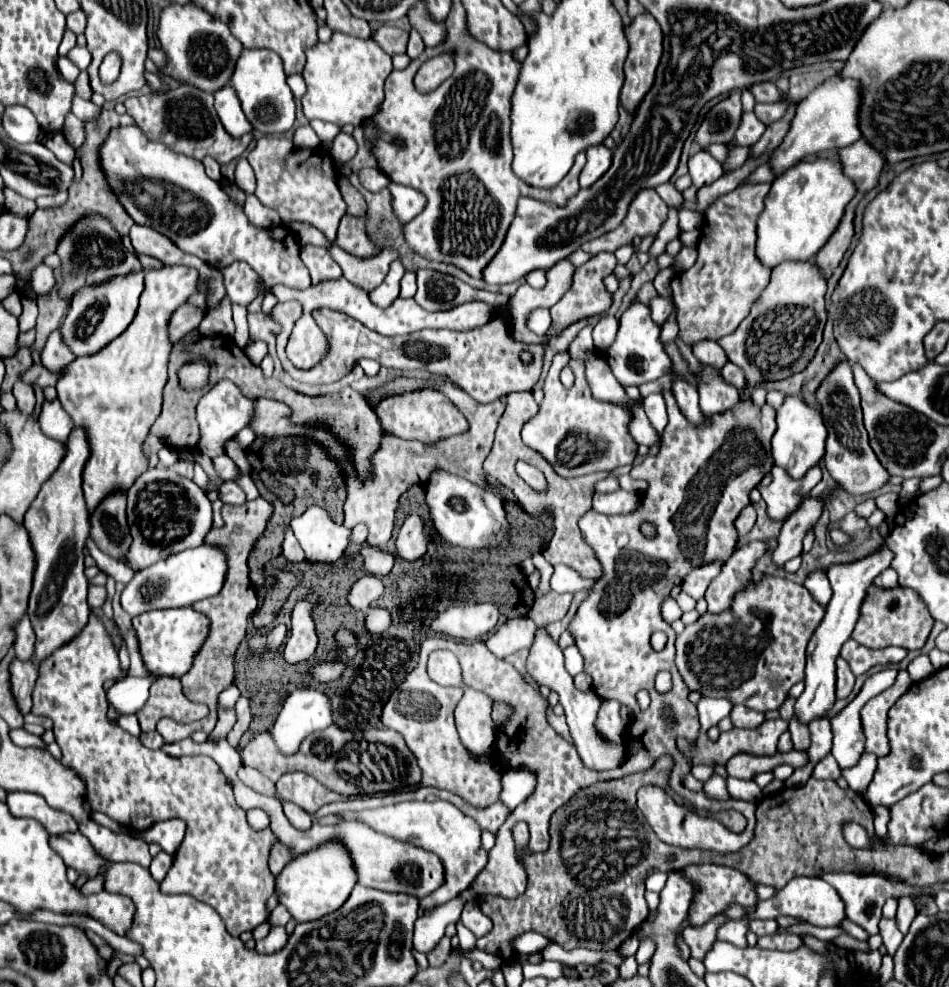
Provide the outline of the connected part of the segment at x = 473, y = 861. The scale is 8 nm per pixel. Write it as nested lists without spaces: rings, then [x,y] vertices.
[[[424,800],[424,802],[400,802],[376,810],[366,810],[360,814],[346,812],[348,820],[362,820],[368,826],[372,826],[378,832],[384,832],[396,840],[414,840],[416,846],[436,852],[446,868],[446,882],[436,892],[428,894],[424,900],[420,900],[420,908],[434,908],[438,904],[444,904],[452,900],[456,894],[460,894],[464,888],[472,884],[472,880],[482,872],[482,868],[488,864],[488,852],[482,848],[480,842],[480,826],[470,816],[462,814],[454,804],[446,800]]]

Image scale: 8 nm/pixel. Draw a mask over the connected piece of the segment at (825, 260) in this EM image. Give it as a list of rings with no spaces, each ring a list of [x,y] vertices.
[[[858,194],[854,198],[854,202],[846,208],[846,214],[838,226],[838,230],[832,234],[832,238],[826,242],[826,246],[818,252],[818,256],[814,256],[814,262],[818,264],[818,268],[822,270],[822,274],[826,278],[832,276],[832,270],[842,262],[852,238],[854,238],[854,214],[856,214],[856,206],[862,200],[864,194]]]

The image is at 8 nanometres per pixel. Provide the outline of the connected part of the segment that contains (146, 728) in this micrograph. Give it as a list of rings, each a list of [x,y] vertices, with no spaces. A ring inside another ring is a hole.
[[[162,676],[152,682],[150,698],[144,704],[144,708],[140,708],[140,712],[136,712],[136,716],[140,720],[142,732],[152,732],[152,730],[156,730],[156,722],[164,716],[168,716],[180,724],[188,724],[190,720],[194,720],[194,710],[198,710],[198,704],[192,704],[182,694],[180,680]]]

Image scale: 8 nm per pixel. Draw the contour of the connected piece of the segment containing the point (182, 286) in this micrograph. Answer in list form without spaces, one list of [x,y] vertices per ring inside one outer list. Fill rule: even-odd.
[[[164,266],[164,268],[160,268],[160,270],[146,270],[146,286],[144,286],[144,292],[142,292],[142,296],[140,296],[140,306],[138,306],[138,312],[136,312],[136,318],[132,320],[132,324],[130,324],[116,340],[112,340],[112,344],[104,346],[100,352],[96,352],[96,354],[92,354],[92,356],[76,358],[72,364],[68,364],[68,366],[64,368],[64,374],[62,374],[60,382],[56,384],[57,398],[64,410],[70,414],[70,418],[74,420],[74,426],[76,426],[76,428],[82,426],[82,428],[86,428],[86,432],[88,432],[92,456],[90,456],[90,460],[86,462],[86,468],[84,468],[84,484],[82,484],[82,488],[84,488],[84,496],[86,496],[86,504],[88,504],[90,514],[96,510],[96,506],[100,504],[100,500],[108,498],[110,494],[114,494],[114,492],[128,492],[128,488],[136,482],[136,478],[148,470],[148,456],[144,454],[142,444],[144,444],[146,436],[150,434],[150,428],[152,428],[154,420],[160,416],[160,410],[162,410],[162,388],[164,388],[164,384],[166,384],[166,380],[168,380],[166,370],[168,370],[168,358],[170,358],[170,352],[172,352],[172,342],[168,340],[168,320],[170,320],[170,316],[172,316],[172,312],[174,312],[176,308],[180,308],[192,294],[198,292],[196,280],[198,280],[198,270],[188,268],[188,266]]]

